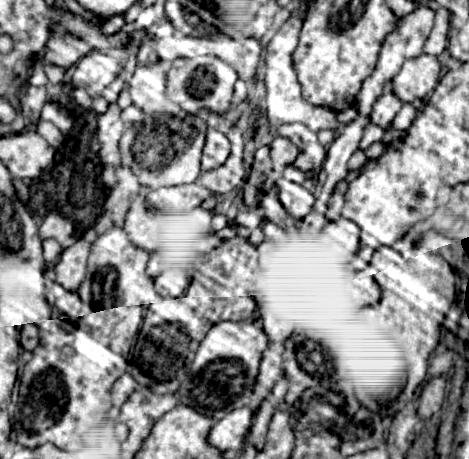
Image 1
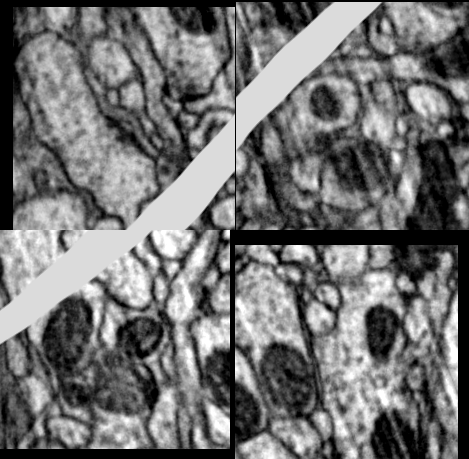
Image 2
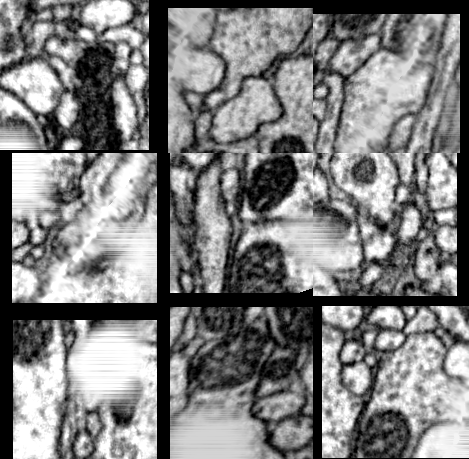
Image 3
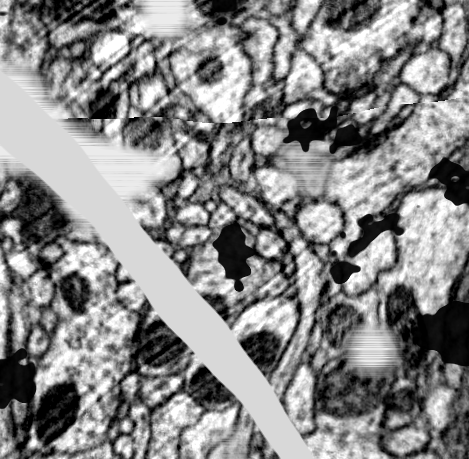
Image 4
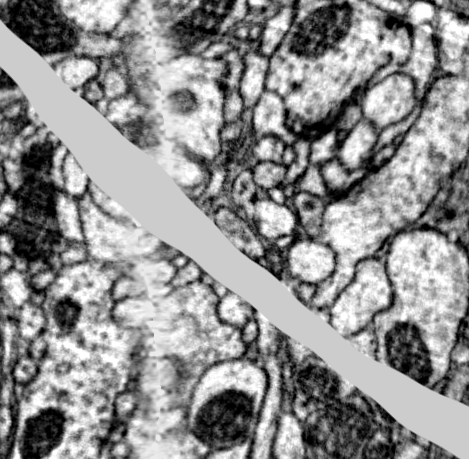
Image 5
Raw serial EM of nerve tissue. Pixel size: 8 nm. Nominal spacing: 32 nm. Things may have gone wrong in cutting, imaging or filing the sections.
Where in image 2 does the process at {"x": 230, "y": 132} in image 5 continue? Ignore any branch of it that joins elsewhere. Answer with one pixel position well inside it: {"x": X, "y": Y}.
{"x": 283, "y": 117}

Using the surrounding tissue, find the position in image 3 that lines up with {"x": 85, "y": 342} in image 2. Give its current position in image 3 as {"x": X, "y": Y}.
{"x": 275, "y": 318}

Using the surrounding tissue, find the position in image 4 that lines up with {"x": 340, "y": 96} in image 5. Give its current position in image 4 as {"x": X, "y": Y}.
{"x": 377, "y": 68}

